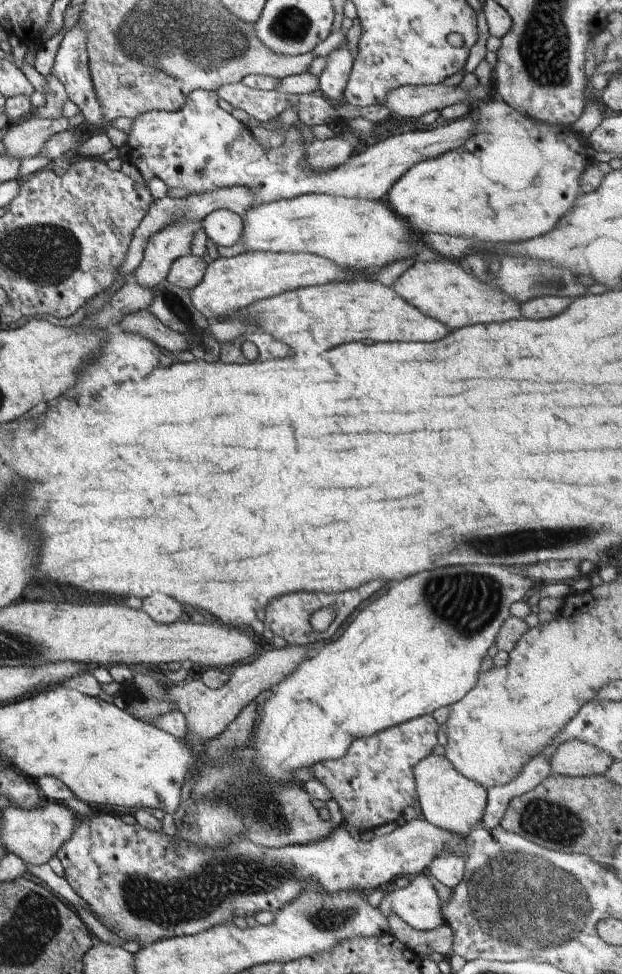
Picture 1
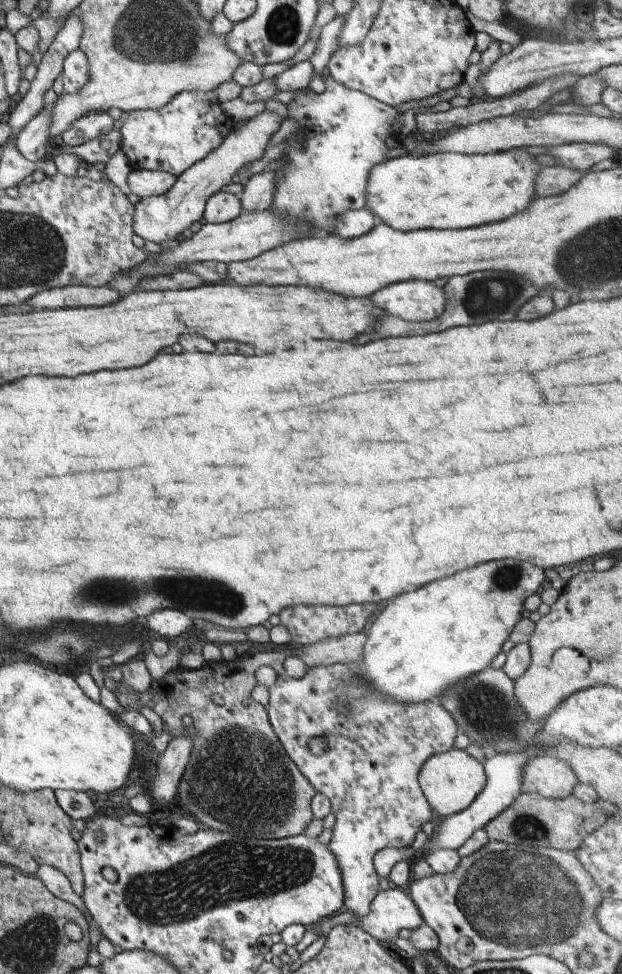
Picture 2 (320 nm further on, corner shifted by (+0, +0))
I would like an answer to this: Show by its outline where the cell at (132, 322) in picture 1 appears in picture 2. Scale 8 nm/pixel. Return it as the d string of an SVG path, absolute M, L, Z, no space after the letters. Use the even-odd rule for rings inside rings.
M68 285L54 287L37 292L26 300L32 311L54 310L78 307L101 307L116 302L121 295L109 285L105 287L89 287L86 285Z

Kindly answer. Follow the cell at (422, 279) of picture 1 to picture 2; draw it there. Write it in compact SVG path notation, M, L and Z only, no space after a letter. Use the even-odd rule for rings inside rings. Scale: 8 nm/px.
M400 281L377 290L370 302L380 311L411 323L437 319L446 308L445 291L433 281Z

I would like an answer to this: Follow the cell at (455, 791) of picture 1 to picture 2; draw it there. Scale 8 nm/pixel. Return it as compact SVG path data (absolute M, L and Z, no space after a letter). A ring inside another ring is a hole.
M452 748L426 760L420 769L418 780L432 810L447 817L466 810L472 804L486 786L487 774L483 765L471 753Z

